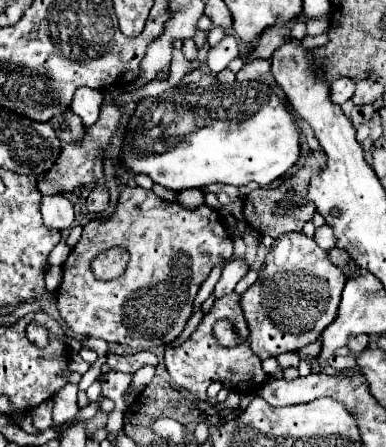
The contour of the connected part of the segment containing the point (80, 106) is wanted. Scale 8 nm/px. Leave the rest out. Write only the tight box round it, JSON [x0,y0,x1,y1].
[71,88,103,126]

